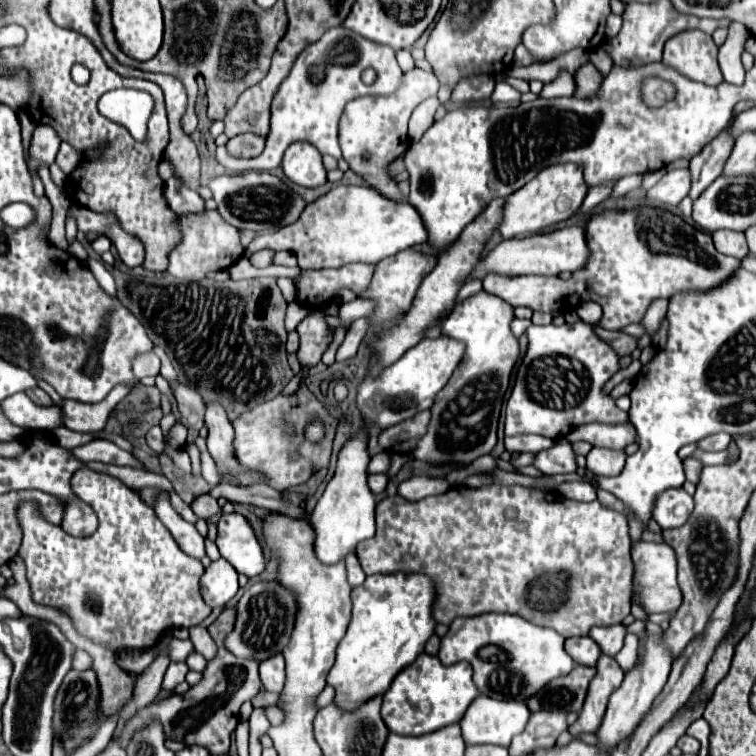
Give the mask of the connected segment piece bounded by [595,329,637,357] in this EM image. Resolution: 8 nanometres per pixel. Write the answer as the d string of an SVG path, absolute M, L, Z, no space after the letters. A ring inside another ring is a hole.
M595 329L595 333L597 333L603 341L607 341L621 357L623 357L623 355L629 355L629 353L633 353L633 351L637 349L637 337L627 335L627 333L623 333L623 331Z

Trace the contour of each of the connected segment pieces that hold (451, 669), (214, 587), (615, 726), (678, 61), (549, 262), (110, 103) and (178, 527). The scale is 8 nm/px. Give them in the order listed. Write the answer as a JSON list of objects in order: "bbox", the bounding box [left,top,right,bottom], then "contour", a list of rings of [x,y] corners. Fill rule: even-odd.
[{"bbox":[381,653,479,735],"contour":[[[421,653],[393,679],[391,687],[385,691],[381,717],[385,717],[389,731],[397,735],[425,735],[445,725],[459,723],[469,703],[479,695],[471,675],[473,669],[467,661],[445,667],[437,657]]]},{"bbox":[201,559,239,607],"contour":[[[225,559],[213,561],[201,575],[201,595],[209,607],[221,607],[239,590],[239,574]]]},{"bbox":[597,635,671,753],"contour":[[[649,635],[647,637],[647,649],[645,655],[641,659],[639,665],[635,665],[623,679],[623,685],[613,691],[613,695],[609,697],[609,705],[605,711],[605,721],[601,721],[601,729],[597,729],[597,747],[605,749],[605,753],[609,753],[609,749],[613,749],[613,745],[619,745],[621,741],[625,741],[625,737],[629,737],[629,733],[633,733],[633,729],[637,729],[637,725],[643,721],[645,713],[649,713],[653,699],[657,697],[657,693],[661,693],[663,685],[667,683],[669,671],[671,671],[671,655],[669,651],[661,645],[661,635]]]},{"bbox":[663,29,723,85],"contour":[[[687,29],[685,33],[673,35],[665,43],[663,63],[675,67],[679,73],[687,75],[693,81],[701,81],[705,85],[719,85],[719,83],[723,83],[723,75],[721,75],[721,69],[717,65],[717,45],[713,43],[711,35],[707,35],[707,33],[699,31],[699,29]]]},{"bbox":[471,225,589,279],"contour":[[[577,225],[555,229],[549,233],[533,235],[533,253],[527,253],[527,237],[525,239],[507,239],[499,243],[487,257],[483,257],[473,269],[471,277],[483,279],[489,271],[501,275],[559,275],[561,271],[577,271],[585,265],[589,257],[585,245],[585,231]]]},{"bbox":[99,89,153,141],"contour":[[[137,89],[109,91],[99,101],[99,113],[109,121],[123,125],[137,141],[147,135],[147,120],[153,109],[153,97]]]},{"bbox":[155,491,205,559],"contour":[[[161,491],[155,503],[155,513],[161,519],[161,523],[167,525],[167,529],[173,533],[177,545],[191,557],[195,559],[203,559],[205,557],[205,545],[203,545],[203,537],[197,533],[193,523],[183,521],[173,507],[169,505],[169,497]]]}]

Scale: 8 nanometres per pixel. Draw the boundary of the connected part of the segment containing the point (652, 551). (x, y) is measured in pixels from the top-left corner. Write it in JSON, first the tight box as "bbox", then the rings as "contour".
{"bbox":[631,541,682,615],"contour":[[[637,541],[631,545],[633,559],[633,585],[635,601],[647,615],[651,613],[673,613],[682,604],[682,594],[677,583],[677,561],[675,553],[667,543],[647,543]]]}

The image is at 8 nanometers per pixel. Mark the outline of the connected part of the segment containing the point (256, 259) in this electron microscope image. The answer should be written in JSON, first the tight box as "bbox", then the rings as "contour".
{"bbox":[249,251,273,267],"contour":[[[257,251],[249,257],[249,261],[253,267],[267,267],[271,265],[271,257],[273,257],[273,251]]]}

